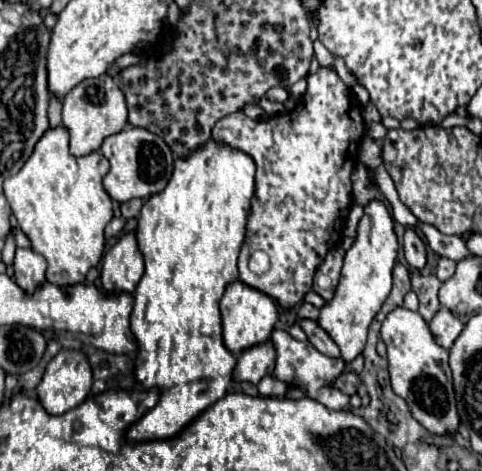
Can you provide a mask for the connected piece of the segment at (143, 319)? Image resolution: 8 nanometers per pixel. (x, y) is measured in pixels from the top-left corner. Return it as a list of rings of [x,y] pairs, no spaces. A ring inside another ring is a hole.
[[[210,138],[188,156],[176,158],[174,172],[166,188],[146,198],[142,206],[136,236],[146,270],[136,286],[134,310],[130,316],[132,334],[138,340],[136,356],[140,356],[136,360],[134,374],[144,388],[158,386],[162,390],[160,402],[128,430],[128,438],[134,442],[176,436],[184,424],[192,422],[210,404],[226,396],[235,384],[233,372],[236,356],[222,342],[218,304],[226,286],[238,278],[236,260],[246,236],[246,220],[254,194],[254,174],[256,164],[246,152]]]

